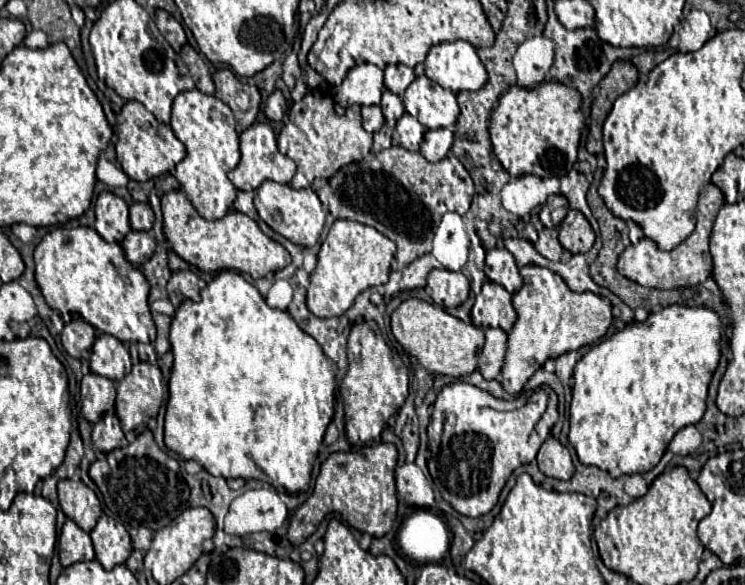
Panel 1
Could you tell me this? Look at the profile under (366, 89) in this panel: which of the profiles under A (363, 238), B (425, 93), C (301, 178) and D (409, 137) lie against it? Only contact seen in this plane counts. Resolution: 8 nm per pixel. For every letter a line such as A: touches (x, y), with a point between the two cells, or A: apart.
A: apart
B: apart
C: touches (354, 104)
D: apart

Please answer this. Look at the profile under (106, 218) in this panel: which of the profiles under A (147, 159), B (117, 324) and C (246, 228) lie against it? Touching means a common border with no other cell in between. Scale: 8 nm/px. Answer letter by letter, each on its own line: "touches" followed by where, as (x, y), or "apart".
A: apart
B: touches (104, 238)
C: apart

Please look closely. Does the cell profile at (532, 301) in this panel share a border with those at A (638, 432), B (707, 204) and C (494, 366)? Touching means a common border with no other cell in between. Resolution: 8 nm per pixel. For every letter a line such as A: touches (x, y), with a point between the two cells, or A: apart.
A: touches (597, 341)
B: apart
C: touches (504, 356)

